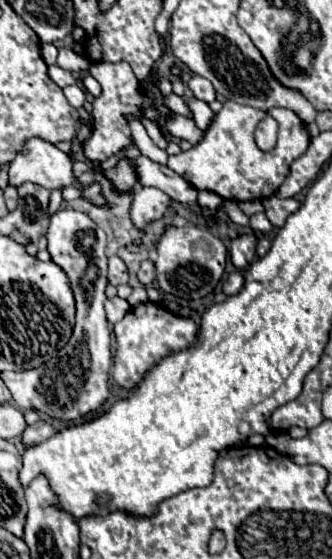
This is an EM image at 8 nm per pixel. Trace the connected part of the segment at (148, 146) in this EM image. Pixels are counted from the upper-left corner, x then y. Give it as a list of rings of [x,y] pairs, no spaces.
[[[131,121],[131,131],[133,131],[133,139],[135,139],[135,143],[137,143],[141,155],[145,155],[145,157],[149,157],[151,161],[161,163],[161,165],[167,163],[167,159],[169,159],[167,151],[159,149],[159,147],[149,139],[145,127],[143,127],[139,121]]]

